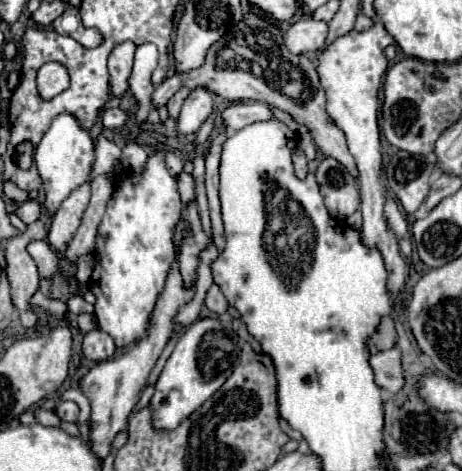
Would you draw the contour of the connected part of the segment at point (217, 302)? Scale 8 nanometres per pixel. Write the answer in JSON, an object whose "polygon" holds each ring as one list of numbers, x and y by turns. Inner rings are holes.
{"polygon":[[213,284,213,286,207,290,205,306,207,306,211,312,215,312,215,314,223,314,223,312,227,310,227,300,223,298,223,294,221,294,219,286,215,286,215,284]]}

